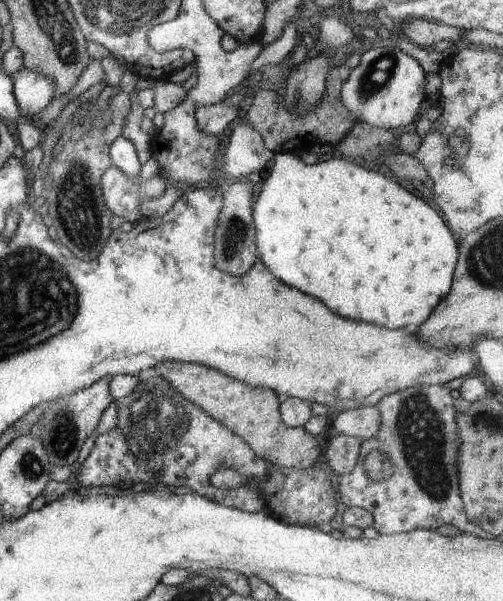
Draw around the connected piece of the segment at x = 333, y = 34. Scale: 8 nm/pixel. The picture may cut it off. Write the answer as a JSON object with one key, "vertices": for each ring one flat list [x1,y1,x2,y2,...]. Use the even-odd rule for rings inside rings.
{"vertices":[[337,16,324,17,320,21,320,37,315,49,307,52,306,58,315,57,323,53,329,47,339,47,339,45,349,43,355,36,352,27,345,21,341,21]]}

